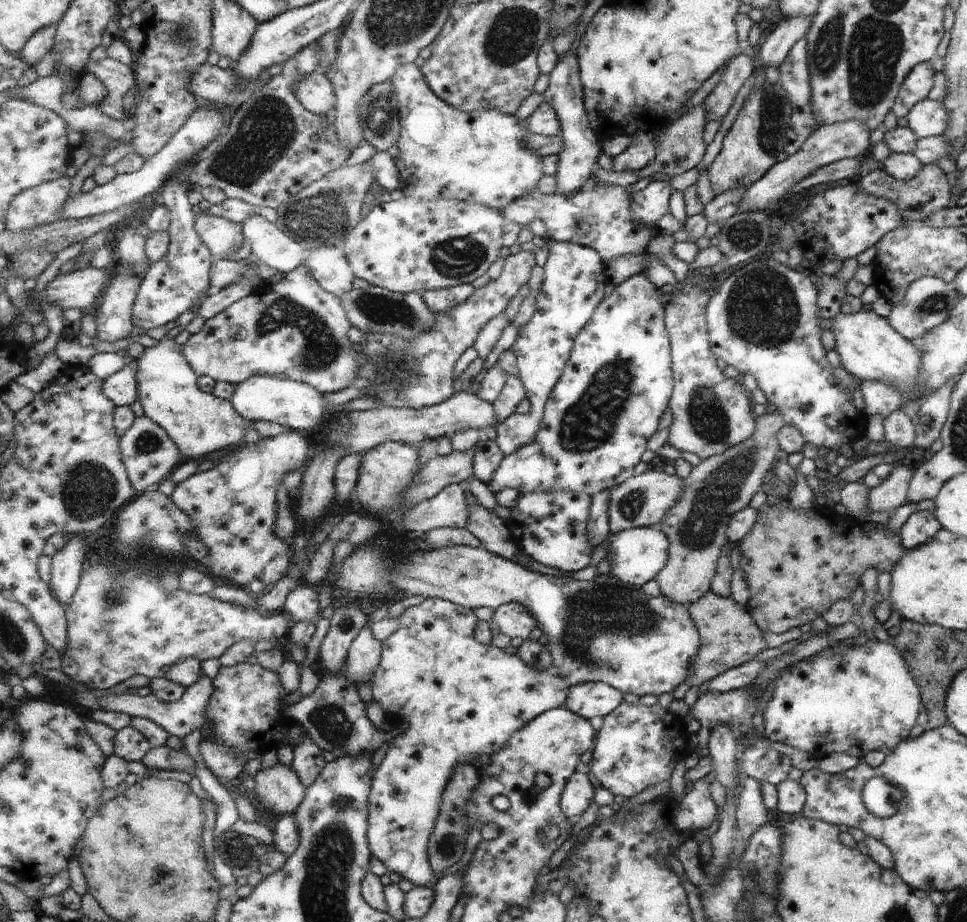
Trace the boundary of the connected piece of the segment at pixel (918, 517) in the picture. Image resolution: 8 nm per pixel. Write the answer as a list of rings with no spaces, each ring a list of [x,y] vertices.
[[[917,511],[908,516],[905,523],[898,529],[897,534],[901,546],[904,550],[909,550],[924,543],[939,529],[940,524],[933,513]]]

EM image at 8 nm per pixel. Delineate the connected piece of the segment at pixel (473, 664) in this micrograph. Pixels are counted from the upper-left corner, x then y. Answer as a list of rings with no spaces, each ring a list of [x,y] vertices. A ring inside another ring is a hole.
[[[439,597],[426,599],[420,605],[406,608],[397,620],[400,622],[399,630],[382,642],[381,664],[376,670],[376,673],[372,676],[371,684],[374,700],[383,708],[385,715],[388,715],[391,720],[397,722],[401,734],[395,737],[390,752],[380,762],[374,774],[369,803],[370,825],[368,839],[370,840],[369,844],[372,849],[372,854],[384,864],[388,872],[399,873],[402,878],[412,882],[415,887],[429,887],[434,890],[439,878],[435,875],[436,872],[429,858],[428,848],[430,836],[435,830],[436,822],[440,815],[440,807],[443,803],[444,790],[447,788],[453,772],[455,772],[456,764],[464,763],[465,761],[474,762],[477,760],[479,754],[486,753],[491,757],[495,752],[499,752],[508,743],[508,740],[512,738],[513,734],[521,730],[526,724],[531,723],[532,720],[535,720],[539,715],[547,711],[565,706],[571,686],[569,686],[568,682],[560,675],[560,672],[555,666],[538,671],[537,669],[532,669],[519,654],[508,654],[505,650],[493,644],[486,645],[480,640],[477,640],[476,628],[480,621],[479,618],[477,618],[477,614],[473,612],[473,609],[458,605],[447,599]]]

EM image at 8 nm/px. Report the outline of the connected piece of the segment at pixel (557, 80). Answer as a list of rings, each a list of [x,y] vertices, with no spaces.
[[[567,51],[564,57],[559,57],[559,63],[549,75],[549,84],[543,92],[547,104],[551,105],[561,121],[559,136],[564,139],[560,156],[559,168],[556,172],[557,194],[572,195],[584,186],[597,167],[597,158],[601,154],[601,140],[592,129],[592,122],[584,103],[584,84],[580,77],[580,61],[578,53]]]

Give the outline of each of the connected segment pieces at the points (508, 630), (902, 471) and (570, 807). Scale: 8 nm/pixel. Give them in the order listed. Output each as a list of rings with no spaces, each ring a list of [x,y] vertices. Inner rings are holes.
[[[512,602],[501,605],[491,618],[501,633],[511,638],[529,639],[538,626],[538,620],[521,603]]]
[[[897,462],[881,482],[868,490],[868,508],[874,512],[891,514],[906,503],[908,482],[914,471]]]
[[[577,771],[567,783],[560,805],[565,816],[577,818],[589,810],[593,800],[595,800],[595,788],[589,776]]]

